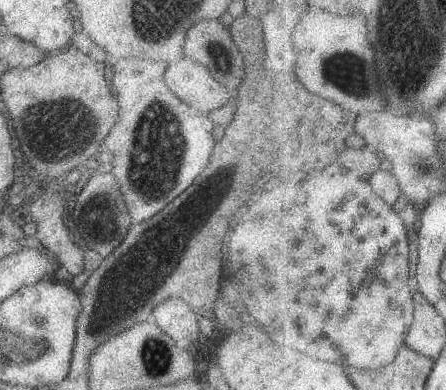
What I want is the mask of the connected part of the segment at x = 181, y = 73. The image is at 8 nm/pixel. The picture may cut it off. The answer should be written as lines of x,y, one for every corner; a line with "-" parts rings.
186,58
165,68
163,82
181,102
202,113
209,114
234,96
202,64

